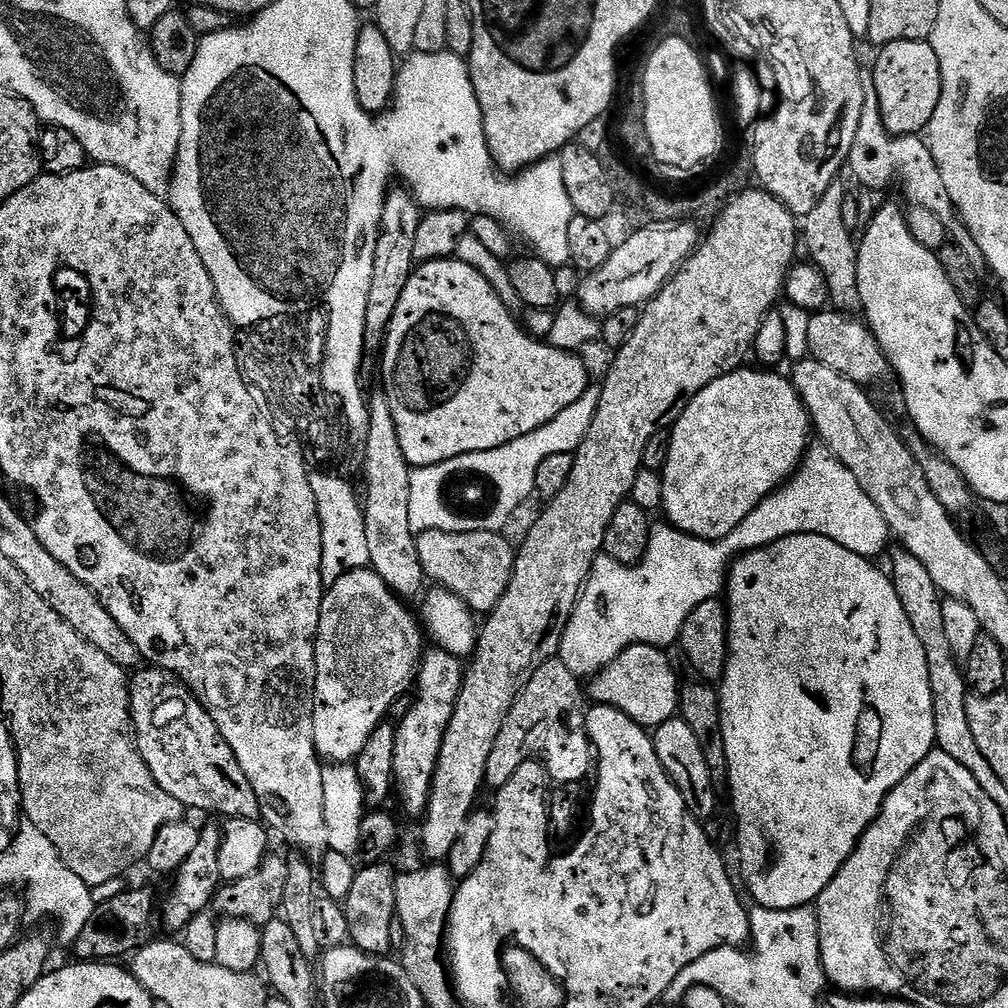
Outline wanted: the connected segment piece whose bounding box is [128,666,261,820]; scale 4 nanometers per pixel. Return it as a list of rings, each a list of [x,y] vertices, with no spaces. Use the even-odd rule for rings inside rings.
[[[144,666],[131,677],[128,685],[130,710],[132,711],[132,730],[136,741],[136,749],[142,754],[146,766],[154,774],[158,786],[170,794],[170,798],[178,798],[185,809],[197,808],[200,812],[217,812],[223,818],[237,820],[260,820],[260,803],[258,794],[254,794],[254,786],[250,786],[250,778],[246,778],[242,766],[238,766],[238,758],[234,758],[234,750],[222,738],[214,718],[204,705],[183,687],[173,672],[166,672],[155,666]]]

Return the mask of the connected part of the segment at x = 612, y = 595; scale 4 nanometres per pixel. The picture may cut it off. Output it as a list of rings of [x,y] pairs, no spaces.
[[[816,442],[804,453],[804,461],[796,469],[795,476],[789,476],[771,496],[750,513],[733,532],[723,540],[699,540],[685,532],[679,532],[671,526],[653,527],[648,549],[638,564],[630,565],[616,561],[601,554],[592,564],[592,573],[580,593],[580,601],[576,603],[574,614],[566,626],[560,639],[558,659],[566,662],[570,674],[581,678],[591,678],[604,671],[608,664],[614,662],[626,649],[635,644],[649,644],[655,648],[671,649],[679,641],[682,626],[686,618],[690,618],[694,606],[701,602],[717,599],[725,591],[726,581],[734,557],[737,554],[753,552],[759,548],[770,546],[782,538],[790,538],[794,534],[822,534],[838,546],[846,546],[846,550],[854,550],[854,554],[877,558],[889,547],[890,533],[886,518],[882,518],[882,510],[870,502],[870,494],[858,486],[858,478],[838,462],[836,455],[825,448],[823,443]]]

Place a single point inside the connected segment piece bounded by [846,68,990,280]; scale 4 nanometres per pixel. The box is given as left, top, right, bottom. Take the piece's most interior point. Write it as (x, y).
(876, 158)

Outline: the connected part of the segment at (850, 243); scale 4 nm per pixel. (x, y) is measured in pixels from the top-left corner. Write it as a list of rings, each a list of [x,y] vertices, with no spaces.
[[[831,184],[826,194],[822,194],[818,206],[803,216],[802,244],[808,247],[807,259],[825,280],[831,307],[845,314],[856,314],[861,311],[858,294],[858,240],[852,230],[846,229],[842,219],[842,204],[846,195],[842,184]]]

